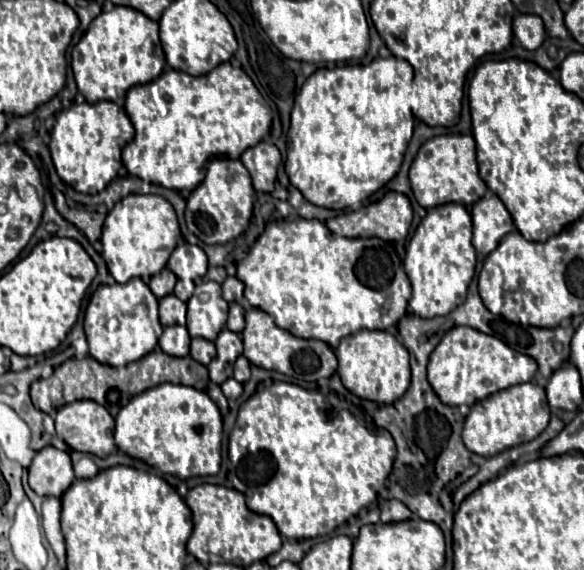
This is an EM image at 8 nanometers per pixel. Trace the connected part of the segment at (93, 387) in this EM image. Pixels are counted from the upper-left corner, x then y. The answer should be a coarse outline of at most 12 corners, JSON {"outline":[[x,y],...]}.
{"outline":[[156,348],[120,368],[68,358],[30,386],[50,414],[88,398],[112,416],[162,384],[206,390],[206,366]]}

